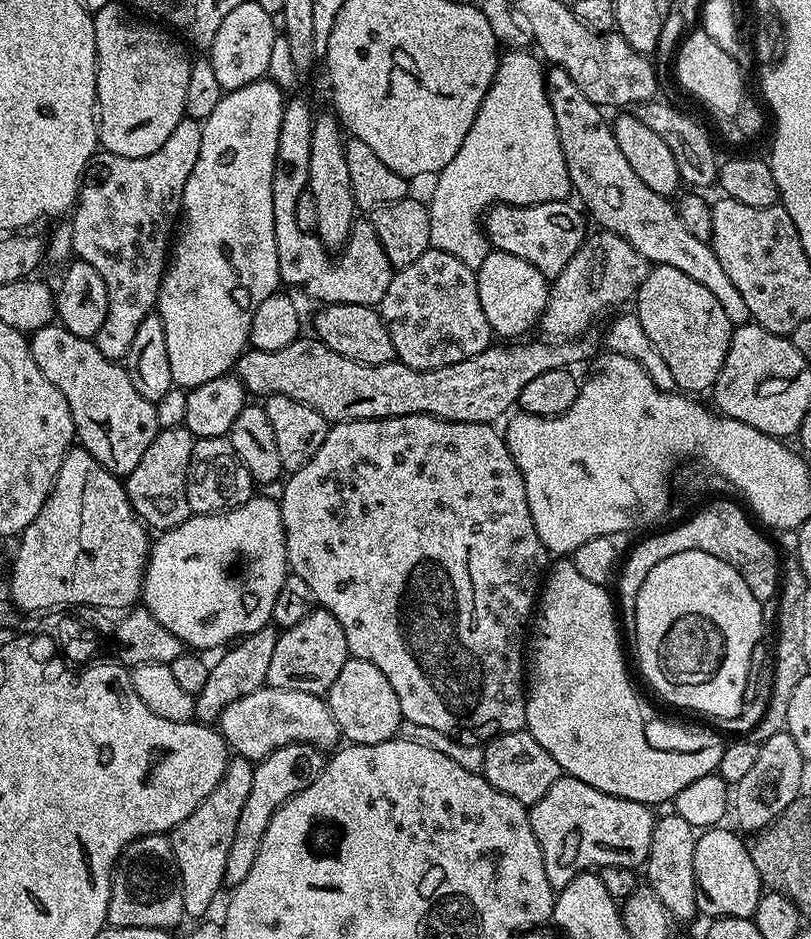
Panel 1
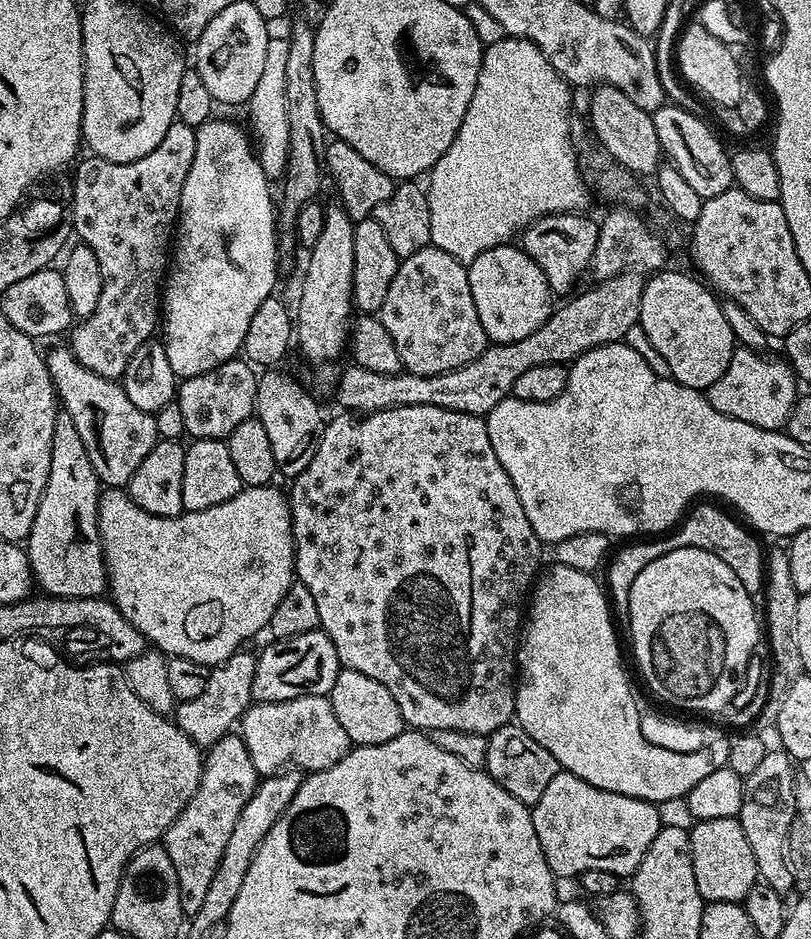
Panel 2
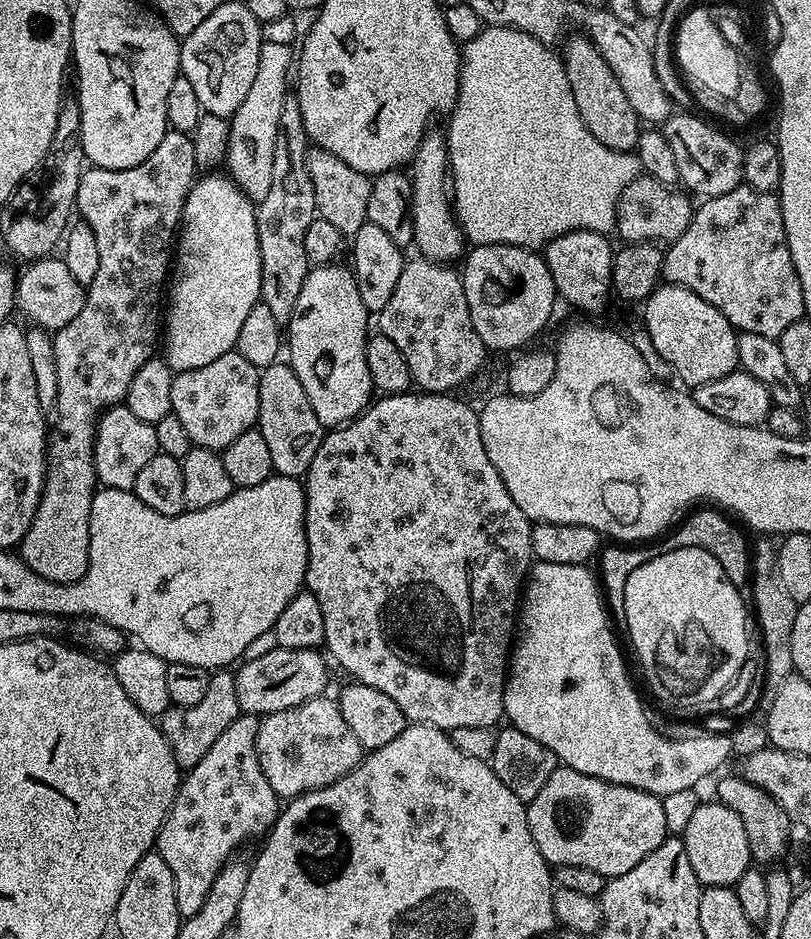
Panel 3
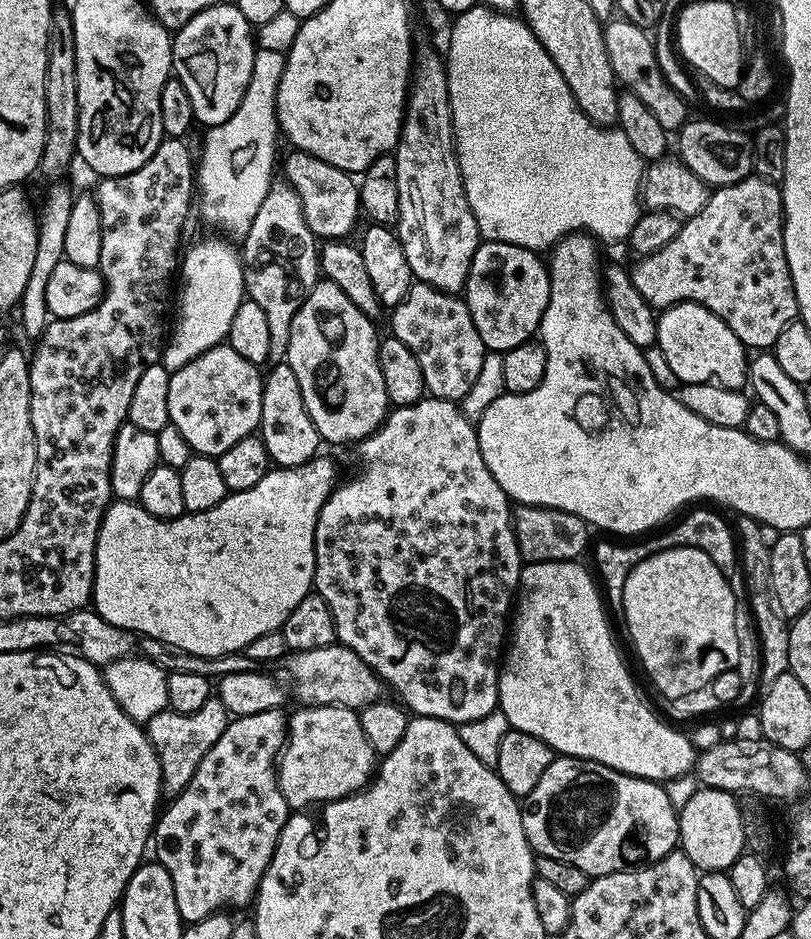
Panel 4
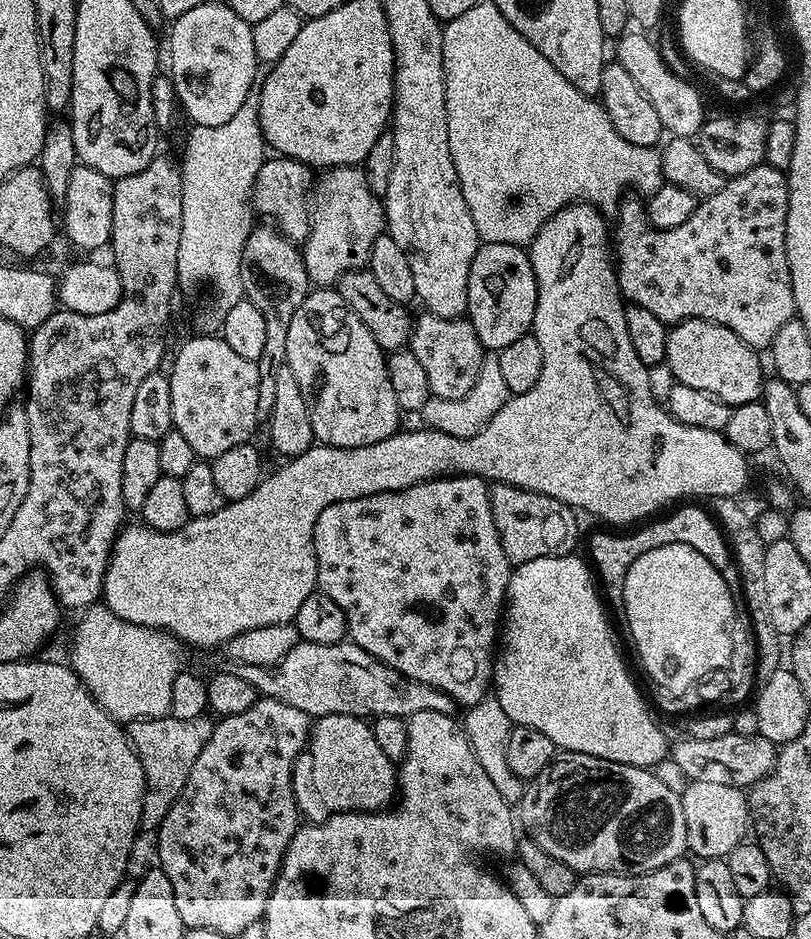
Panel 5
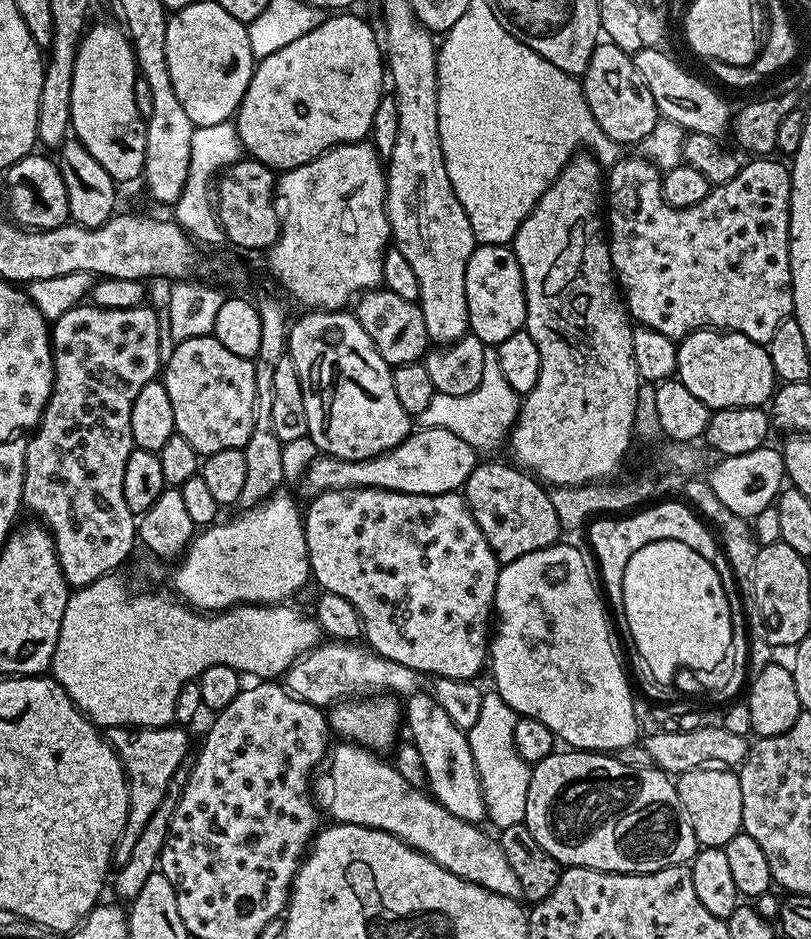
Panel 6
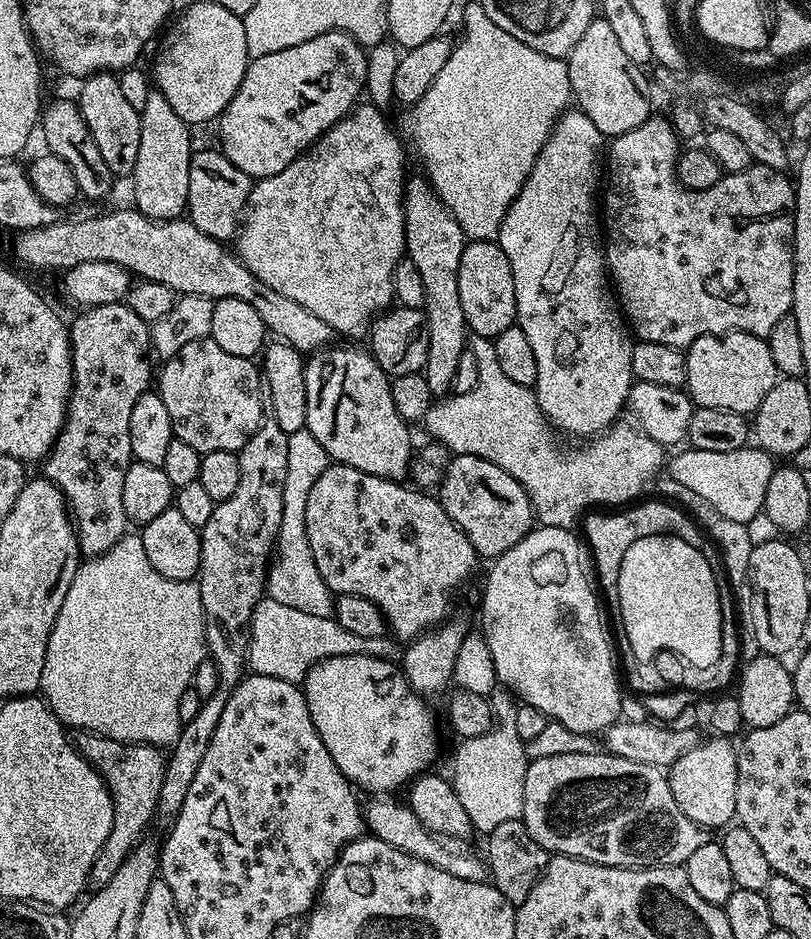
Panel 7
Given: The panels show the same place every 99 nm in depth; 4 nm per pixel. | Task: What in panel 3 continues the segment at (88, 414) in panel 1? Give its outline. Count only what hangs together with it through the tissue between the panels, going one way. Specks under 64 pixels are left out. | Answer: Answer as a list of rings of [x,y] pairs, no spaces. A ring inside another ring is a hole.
[[[126,406],[105,408],[96,421],[96,441],[92,451],[92,465],[96,468],[96,479],[103,487],[133,491],[138,482],[138,473],[160,451],[155,424],[142,422],[130,414]]]

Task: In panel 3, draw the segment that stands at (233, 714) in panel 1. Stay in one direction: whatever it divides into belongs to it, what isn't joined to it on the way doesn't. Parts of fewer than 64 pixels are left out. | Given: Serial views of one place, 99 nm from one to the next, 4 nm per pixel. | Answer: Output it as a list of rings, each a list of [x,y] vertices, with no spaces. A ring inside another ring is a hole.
[[[328,694],[263,717],[256,749],[266,782],[281,798],[295,798],[338,782],[338,778],[354,771],[366,755],[366,749],[354,738],[350,726],[346,726],[339,703]]]

